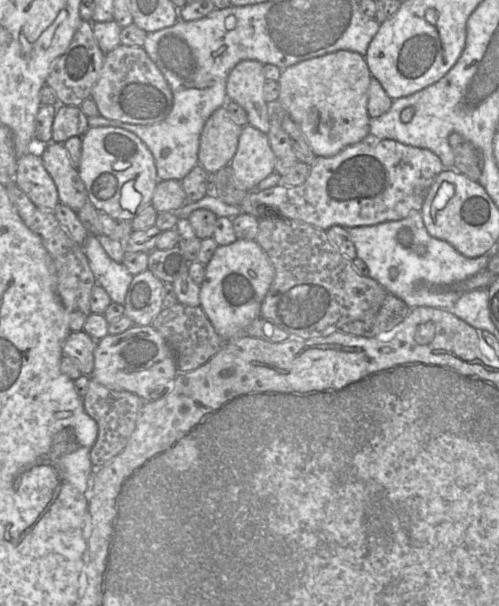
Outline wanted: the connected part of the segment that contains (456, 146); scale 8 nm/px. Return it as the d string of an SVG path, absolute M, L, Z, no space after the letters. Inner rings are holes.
M451 133L448 143L454 155L453 169L473 181L478 181L482 174L480 151L458 133Z

